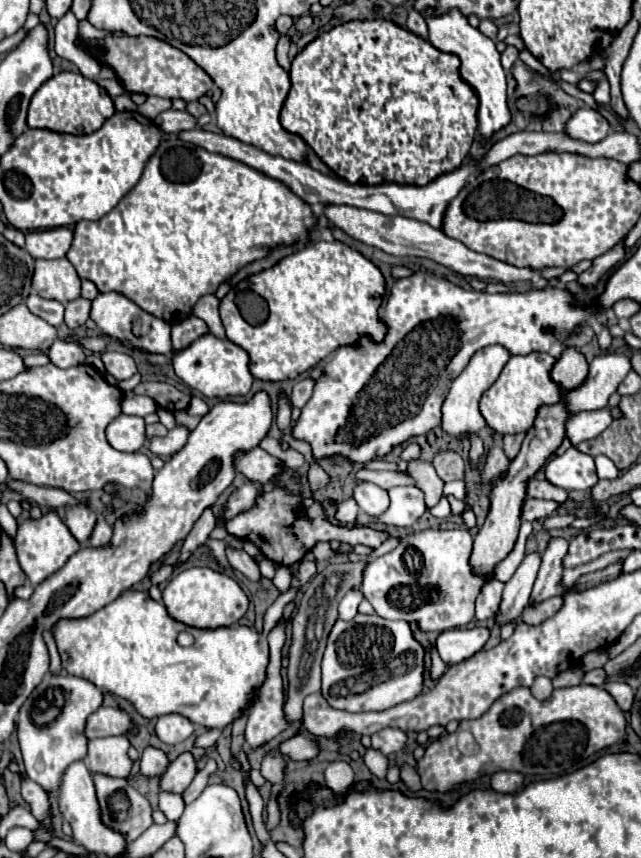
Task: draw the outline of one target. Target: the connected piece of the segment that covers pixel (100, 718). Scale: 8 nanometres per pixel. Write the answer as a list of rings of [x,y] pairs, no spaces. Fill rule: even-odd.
[[[101,706],[97,712],[93,712],[87,722],[85,722],[85,730],[83,734],[87,736],[87,740],[99,738],[99,736],[115,736],[115,734],[125,734],[125,730],[129,730],[131,718],[127,712],[119,710],[119,708],[109,708],[109,706]]]

